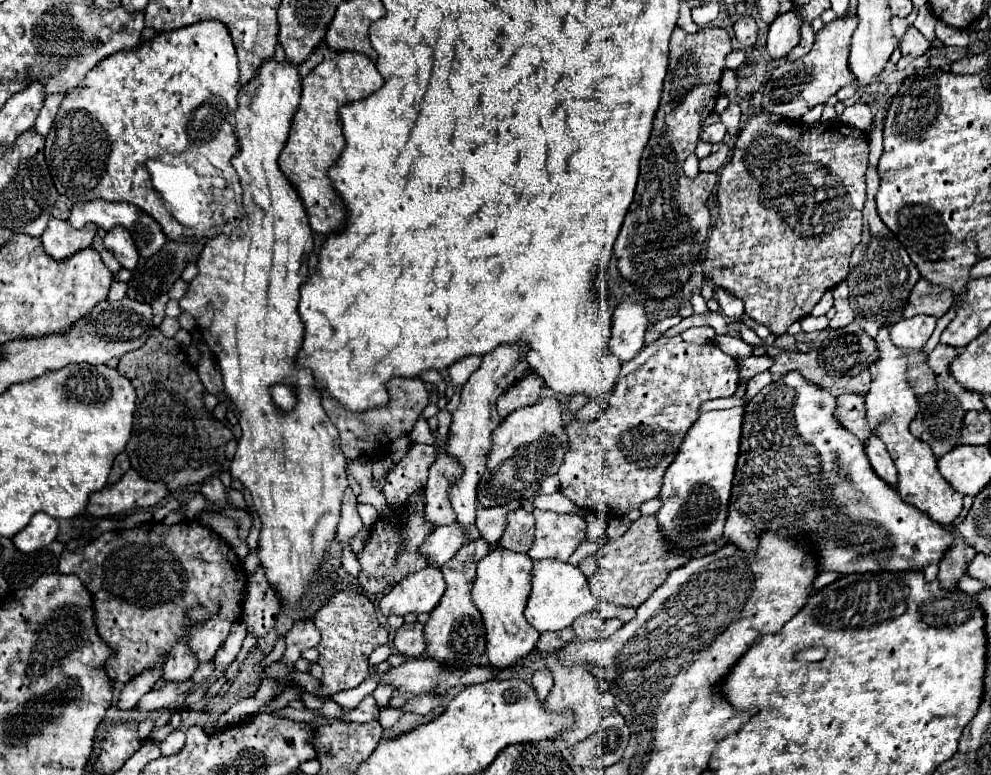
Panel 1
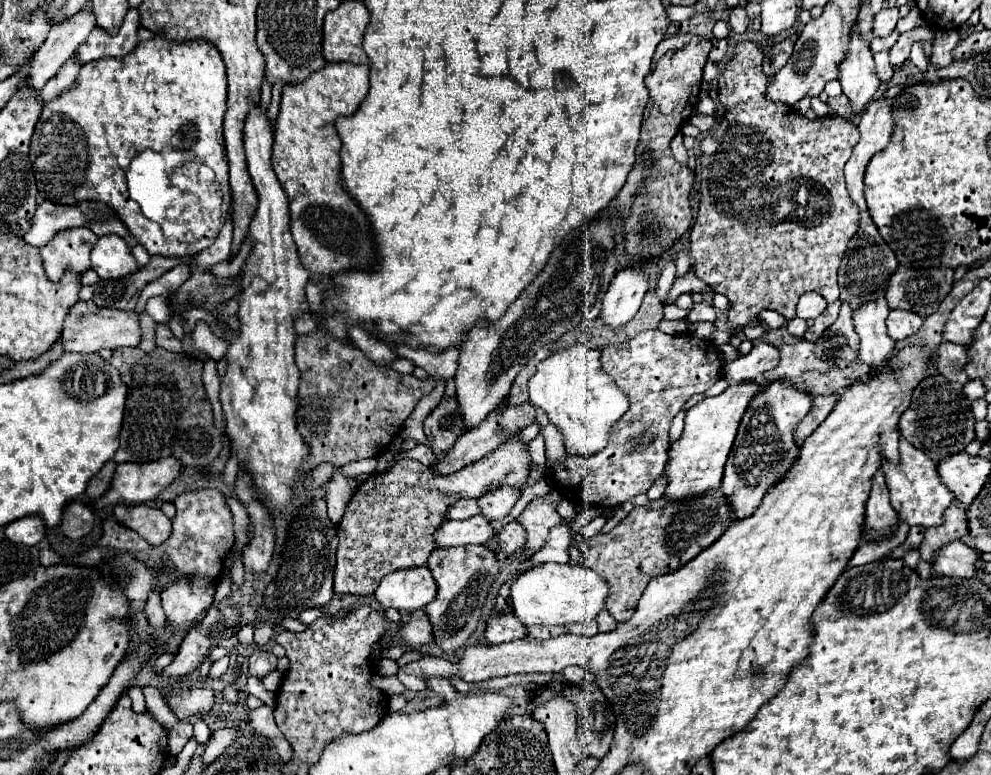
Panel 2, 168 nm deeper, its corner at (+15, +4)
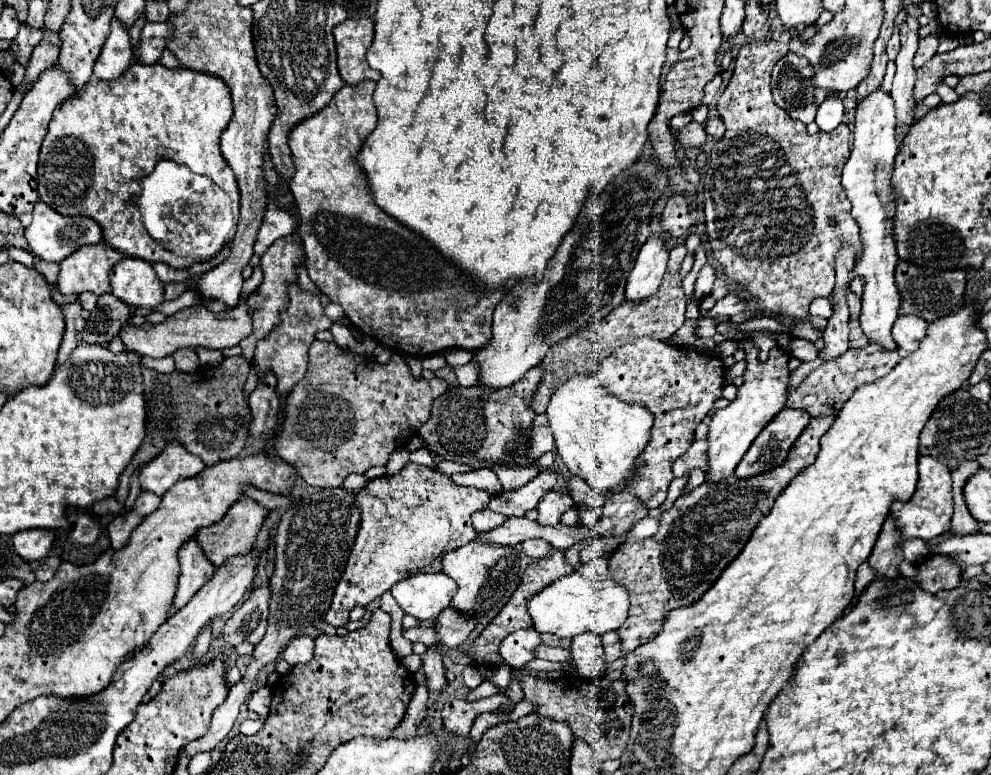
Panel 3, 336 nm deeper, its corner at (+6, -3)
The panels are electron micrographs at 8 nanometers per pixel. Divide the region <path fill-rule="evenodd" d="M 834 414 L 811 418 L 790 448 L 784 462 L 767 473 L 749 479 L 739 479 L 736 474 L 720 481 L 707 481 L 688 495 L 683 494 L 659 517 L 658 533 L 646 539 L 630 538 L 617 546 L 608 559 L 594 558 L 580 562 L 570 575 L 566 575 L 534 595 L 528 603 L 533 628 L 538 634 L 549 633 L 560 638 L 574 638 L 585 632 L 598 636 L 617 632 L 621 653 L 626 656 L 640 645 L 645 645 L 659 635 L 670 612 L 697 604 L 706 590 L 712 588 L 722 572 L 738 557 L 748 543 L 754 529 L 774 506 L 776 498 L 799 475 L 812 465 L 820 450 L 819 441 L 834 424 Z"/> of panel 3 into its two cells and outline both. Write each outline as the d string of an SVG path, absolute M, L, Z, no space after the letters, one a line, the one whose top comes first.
M834 414L811 418L810 423L790 448L785 461L774 469L755 477L749 477L749 479L739 479L736 474L732 474L732 476L724 477L720 481L706 480L688 495L680 495L672 507L660 515L658 533L653 537L646 539L632 537L626 543L617 546L607 561L610 576L625 587L630 599L628 619L623 623L621 629L617 629L619 646L621 646L623 656L659 635L670 612L697 604L706 590L712 588L714 582L722 576L722 572L745 548L752 532L758 528L761 519L770 513L776 498L780 496L784 488L803 469L807 469L814 463L820 450L819 441L829 431L834 421Z
M604 557L580 562L570 575L554 581L528 603L533 628L538 634L549 633L560 638L574 638L585 632L598 636L617 632L628 619L629 610L628 591L610 576Z

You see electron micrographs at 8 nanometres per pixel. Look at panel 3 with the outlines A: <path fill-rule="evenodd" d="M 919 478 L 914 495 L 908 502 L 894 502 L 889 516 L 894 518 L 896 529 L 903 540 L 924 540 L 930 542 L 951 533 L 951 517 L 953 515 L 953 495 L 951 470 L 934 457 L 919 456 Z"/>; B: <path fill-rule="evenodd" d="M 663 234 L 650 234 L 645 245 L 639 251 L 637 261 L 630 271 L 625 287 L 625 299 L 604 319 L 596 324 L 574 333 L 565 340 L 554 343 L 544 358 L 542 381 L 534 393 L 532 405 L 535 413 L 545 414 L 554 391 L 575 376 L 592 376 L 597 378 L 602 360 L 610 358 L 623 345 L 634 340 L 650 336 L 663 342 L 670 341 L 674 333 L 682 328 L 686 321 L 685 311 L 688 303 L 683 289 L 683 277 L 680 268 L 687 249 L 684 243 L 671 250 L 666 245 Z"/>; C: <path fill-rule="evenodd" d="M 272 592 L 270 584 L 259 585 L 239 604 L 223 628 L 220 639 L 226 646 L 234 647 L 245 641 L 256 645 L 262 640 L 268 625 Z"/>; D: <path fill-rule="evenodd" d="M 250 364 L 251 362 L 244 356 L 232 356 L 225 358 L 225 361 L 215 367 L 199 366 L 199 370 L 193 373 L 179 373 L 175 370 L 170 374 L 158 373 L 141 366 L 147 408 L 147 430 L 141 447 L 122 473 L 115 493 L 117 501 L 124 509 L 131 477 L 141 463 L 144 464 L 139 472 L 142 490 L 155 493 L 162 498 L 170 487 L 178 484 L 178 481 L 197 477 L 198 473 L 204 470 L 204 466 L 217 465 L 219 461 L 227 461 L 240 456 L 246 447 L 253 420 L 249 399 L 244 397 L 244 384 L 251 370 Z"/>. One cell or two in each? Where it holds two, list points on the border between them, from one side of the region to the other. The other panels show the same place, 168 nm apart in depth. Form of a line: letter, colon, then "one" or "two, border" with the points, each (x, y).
A: one
B: two, border (670, 250), (664, 274), (655, 291), (645, 300), (635, 301), (625, 298)
C: one
D: two, border (144, 464), (156, 456), (171, 439), (176, 439), (205, 465)

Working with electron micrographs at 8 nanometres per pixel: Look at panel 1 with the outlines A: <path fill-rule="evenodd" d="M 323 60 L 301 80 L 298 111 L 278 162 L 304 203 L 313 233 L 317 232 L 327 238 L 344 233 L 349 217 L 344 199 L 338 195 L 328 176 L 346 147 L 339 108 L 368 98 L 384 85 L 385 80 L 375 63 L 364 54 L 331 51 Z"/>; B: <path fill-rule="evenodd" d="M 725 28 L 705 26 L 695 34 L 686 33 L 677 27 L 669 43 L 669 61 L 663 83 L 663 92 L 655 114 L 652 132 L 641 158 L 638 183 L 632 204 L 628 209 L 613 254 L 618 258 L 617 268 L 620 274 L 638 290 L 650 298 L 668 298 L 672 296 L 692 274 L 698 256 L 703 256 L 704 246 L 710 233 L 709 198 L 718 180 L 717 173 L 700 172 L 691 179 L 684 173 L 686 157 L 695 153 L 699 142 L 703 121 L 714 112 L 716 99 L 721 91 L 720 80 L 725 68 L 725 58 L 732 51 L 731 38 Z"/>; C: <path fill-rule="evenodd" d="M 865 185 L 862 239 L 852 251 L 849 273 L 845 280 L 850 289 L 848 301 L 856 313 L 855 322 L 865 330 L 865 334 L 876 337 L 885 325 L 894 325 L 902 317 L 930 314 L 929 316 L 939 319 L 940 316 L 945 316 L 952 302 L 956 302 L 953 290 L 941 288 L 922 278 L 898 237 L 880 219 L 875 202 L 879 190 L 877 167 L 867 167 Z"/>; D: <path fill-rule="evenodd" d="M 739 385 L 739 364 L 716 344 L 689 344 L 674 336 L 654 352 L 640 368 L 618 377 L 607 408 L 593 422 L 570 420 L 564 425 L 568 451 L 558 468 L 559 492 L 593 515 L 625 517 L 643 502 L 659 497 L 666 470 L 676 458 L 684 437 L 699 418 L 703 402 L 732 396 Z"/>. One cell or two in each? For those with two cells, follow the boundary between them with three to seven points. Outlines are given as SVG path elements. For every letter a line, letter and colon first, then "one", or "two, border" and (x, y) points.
A: one
B: one
C: two, border (921, 277), (907, 296), (903, 308), (903, 316)
D: one

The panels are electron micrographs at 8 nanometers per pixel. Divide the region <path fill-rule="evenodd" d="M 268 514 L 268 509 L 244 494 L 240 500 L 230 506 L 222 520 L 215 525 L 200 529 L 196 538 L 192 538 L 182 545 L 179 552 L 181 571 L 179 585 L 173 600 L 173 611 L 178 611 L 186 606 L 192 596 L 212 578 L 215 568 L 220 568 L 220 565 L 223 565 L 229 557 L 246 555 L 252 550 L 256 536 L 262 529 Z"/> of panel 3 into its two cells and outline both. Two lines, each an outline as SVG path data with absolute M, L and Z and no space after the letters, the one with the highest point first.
M243 495L240 500L230 506L224 518L217 524L205 527L198 531L196 541L201 545L206 558L213 563L214 568L220 568L229 557L246 555L254 547L256 536L267 519L269 510L259 505L254 499Z
M195 538L182 545L179 552L180 577L176 595L173 600L173 611L178 611L188 604L192 596L209 581L215 571L213 563Z

